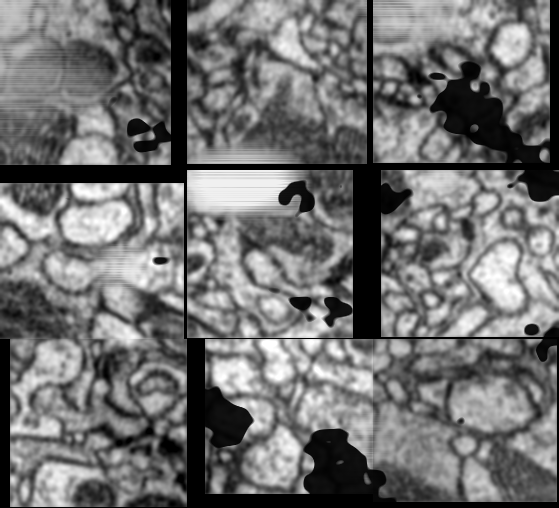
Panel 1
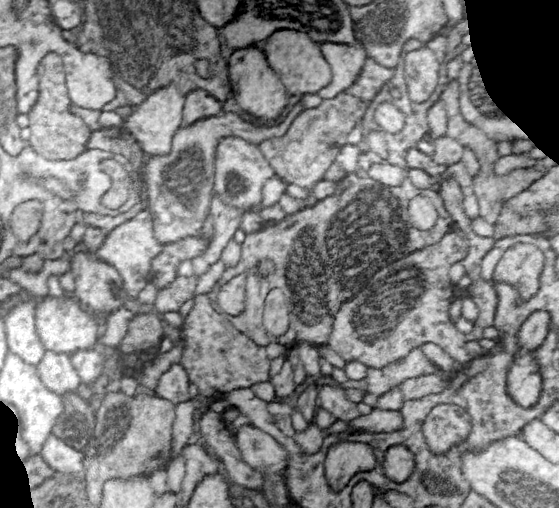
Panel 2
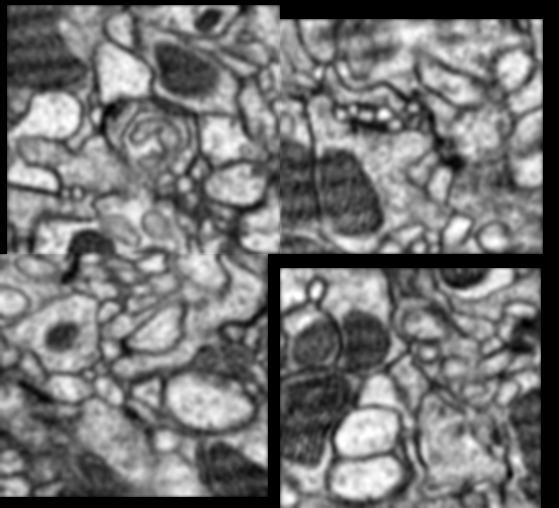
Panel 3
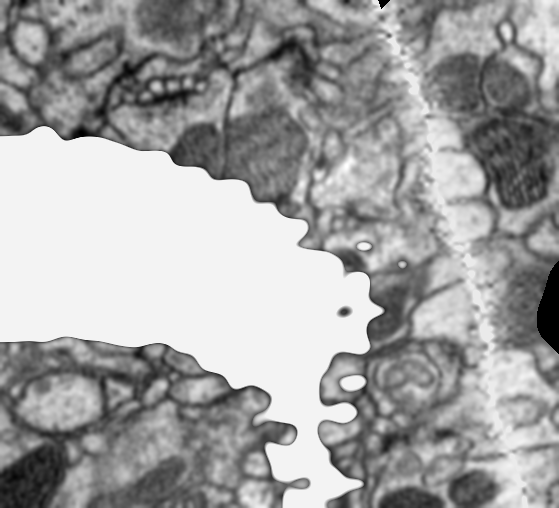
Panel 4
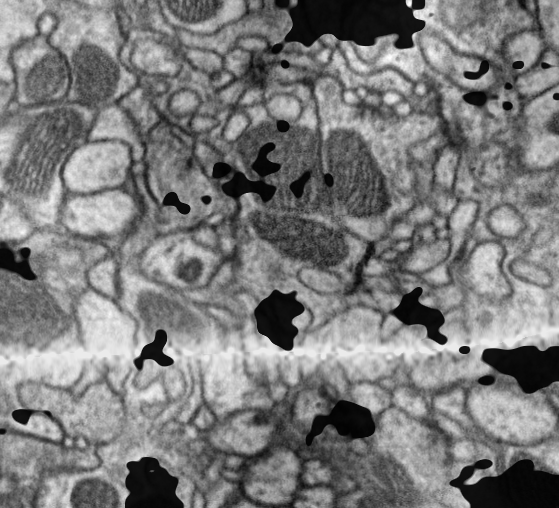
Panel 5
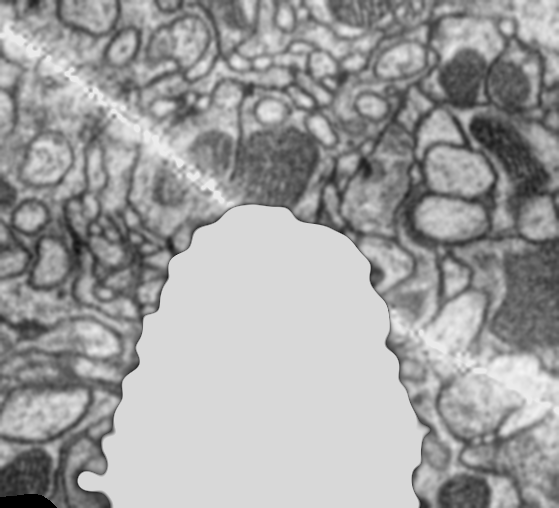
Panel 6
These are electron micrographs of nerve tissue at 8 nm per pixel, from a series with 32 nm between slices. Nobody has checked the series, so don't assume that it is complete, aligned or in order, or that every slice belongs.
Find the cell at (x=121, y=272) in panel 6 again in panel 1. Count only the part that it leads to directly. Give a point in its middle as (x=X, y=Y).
(x=416, y=277)

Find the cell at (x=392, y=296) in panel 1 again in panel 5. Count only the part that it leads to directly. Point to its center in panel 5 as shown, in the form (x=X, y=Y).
(x=388, y=301)

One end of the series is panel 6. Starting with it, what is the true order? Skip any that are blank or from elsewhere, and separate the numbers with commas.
6, 2, 5, 3, 4, 1

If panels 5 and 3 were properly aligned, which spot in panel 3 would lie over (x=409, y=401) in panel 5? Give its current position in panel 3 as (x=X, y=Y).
(x=107, y=391)

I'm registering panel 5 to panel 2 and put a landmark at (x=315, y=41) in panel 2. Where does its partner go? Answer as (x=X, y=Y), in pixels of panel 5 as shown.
(x=85, y=143)

